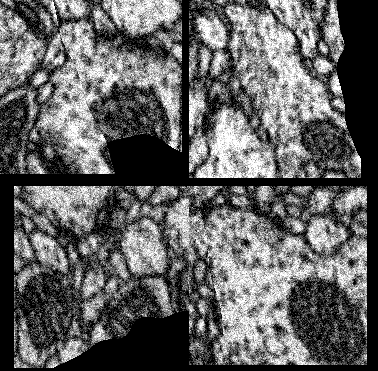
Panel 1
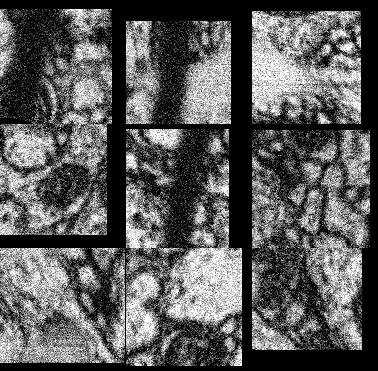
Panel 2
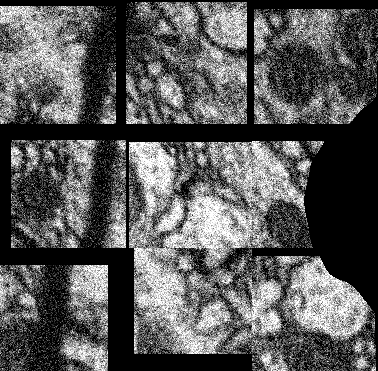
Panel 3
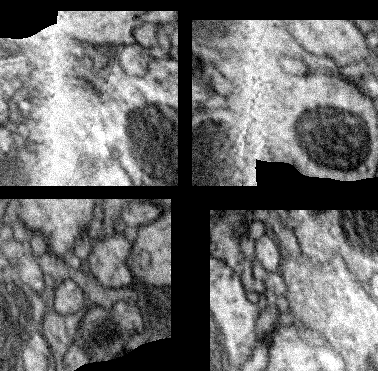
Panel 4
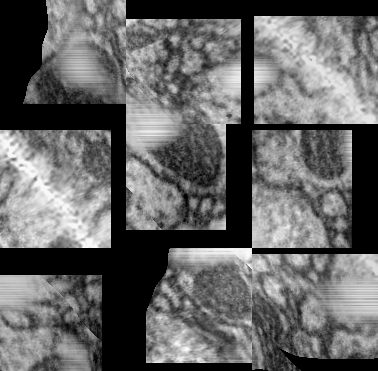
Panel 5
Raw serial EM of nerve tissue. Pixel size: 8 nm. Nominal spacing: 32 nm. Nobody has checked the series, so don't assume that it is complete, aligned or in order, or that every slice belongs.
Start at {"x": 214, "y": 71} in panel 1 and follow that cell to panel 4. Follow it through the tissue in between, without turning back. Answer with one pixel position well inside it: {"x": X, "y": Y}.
{"x": 274, "y": 282}

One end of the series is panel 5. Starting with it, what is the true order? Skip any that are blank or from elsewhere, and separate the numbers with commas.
5, 4, 3, 2, 1

